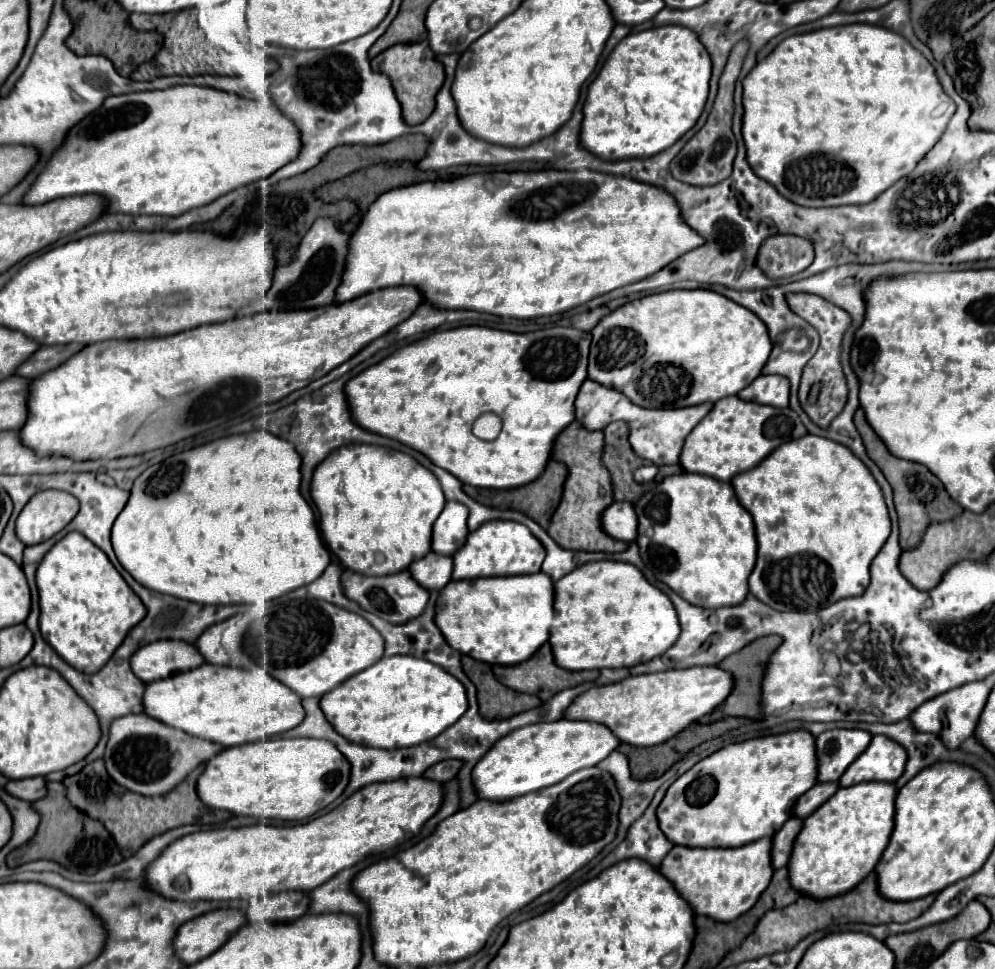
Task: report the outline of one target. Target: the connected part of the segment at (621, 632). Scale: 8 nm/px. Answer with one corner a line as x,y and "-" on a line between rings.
586,563
556,581
554,587
554,609
562,619
562,627
552,635
550,645
556,663
564,669
634,667
662,655
680,635
680,623
672,601
632,563

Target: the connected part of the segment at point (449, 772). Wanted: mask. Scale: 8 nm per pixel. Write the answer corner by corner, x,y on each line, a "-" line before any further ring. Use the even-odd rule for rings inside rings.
460,759
440,761
440,763
432,765
432,767
424,773
424,777
436,779
436,781
440,781
440,783
446,783
446,781
450,781
450,779
460,771
460,767
462,767
462,761
460,761

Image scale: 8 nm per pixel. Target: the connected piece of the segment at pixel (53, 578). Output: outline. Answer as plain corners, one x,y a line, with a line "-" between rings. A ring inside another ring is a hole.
70,531
62,537
40,561
36,571
36,583
40,591
40,631
42,637
54,647
54,651
70,663
74,669
82,673
96,673
100,671
112,653
120,647
128,631
138,625
144,615
146,607
140,597
128,587
124,577
116,571
110,559
84,535
78,531

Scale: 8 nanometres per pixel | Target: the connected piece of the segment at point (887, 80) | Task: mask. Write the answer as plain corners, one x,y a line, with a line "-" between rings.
852,23
852,25
838,25
828,29
818,29
810,33
800,33
784,39
764,61
760,61
744,83
744,123
742,123
742,137
746,143
748,163
756,175
760,175
764,181
772,183
772,187
778,189
780,195
790,199
792,203
798,203
802,207
832,207
832,205
860,205
874,201
882,191
892,187
898,179
906,177
914,167
920,163
920,159
932,149
932,145
938,143
942,137
948,121
952,119
956,111
956,103
944,93
942,83
934,71
934,65
918,51
914,49
902,35
870,25
870,23

